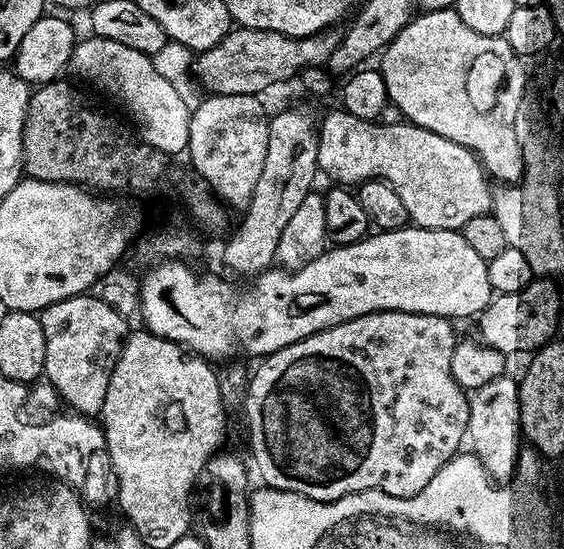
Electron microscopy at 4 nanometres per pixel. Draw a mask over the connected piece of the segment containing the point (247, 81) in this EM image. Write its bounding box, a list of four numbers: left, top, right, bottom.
[194,26,340,94]

